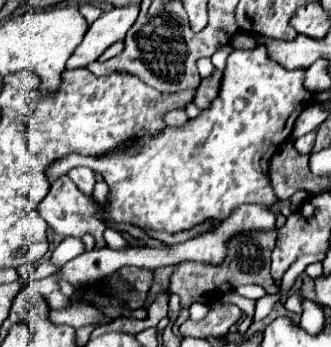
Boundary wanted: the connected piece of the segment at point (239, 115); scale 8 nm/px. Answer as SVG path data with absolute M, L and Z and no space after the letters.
M258 45L254 49L238 49L230 53L228 67L224 67L224 77L220 83L220 91L208 109L194 119L188 119L180 127L164 127L160 135L140 135L132 147L124 147L124 151L116 151L116 155L90 157L84 155L86 167L100 171L104 181L110 187L106 203L98 203L92 195L84 195L68 175L56 179L48 191L48 195L38 203L40 217L54 229L58 235L80 237L90 233L96 241L96 249L106 247L104 231L106 221L114 223L130 223L142 231L166 231L178 233L192 229L208 217L226 219L236 207L244 203L258 203L264 207L274 207L278 203L270 175L268 163L278 147L290 137L294 121L306 109L306 105L314 103L314 93L304 87L306 69L288 71L280 67L280 63L272 61L266 45Z

